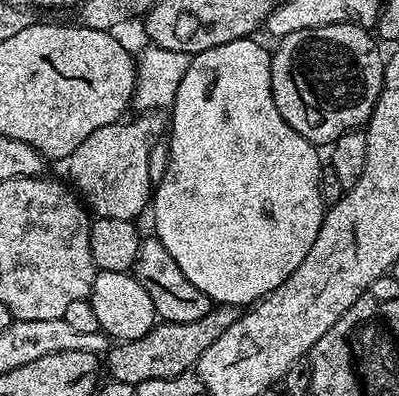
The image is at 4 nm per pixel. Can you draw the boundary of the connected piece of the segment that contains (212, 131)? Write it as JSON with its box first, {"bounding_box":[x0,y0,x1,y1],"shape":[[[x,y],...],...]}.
{"bounding_box":[151,38,327,308],"shape":[[[256,38],[240,39],[239,41],[227,41],[227,45],[215,45],[215,49],[207,49],[203,53],[192,56],[189,60],[187,73],[183,73],[183,81],[179,81],[177,96],[171,108],[173,114],[173,132],[167,138],[169,160],[163,177],[155,184],[155,190],[151,196],[151,212],[153,211],[153,227],[156,238],[171,253],[175,265],[183,269],[187,281],[213,300],[214,304],[227,307],[248,308],[250,305],[270,295],[279,285],[303,265],[303,257],[307,257],[311,245],[315,245],[315,237],[321,228],[321,222],[327,210],[321,194],[319,193],[319,181],[321,180],[321,168],[323,160],[317,156],[318,148],[307,141],[287,121],[283,121],[283,113],[275,105],[275,97],[271,89],[271,65],[273,56],[270,48],[256,43]]]}

